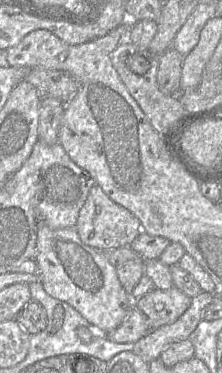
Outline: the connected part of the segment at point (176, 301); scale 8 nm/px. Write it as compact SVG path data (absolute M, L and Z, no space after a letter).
M175 287L154 289L134 300L134 307L146 316L149 331L176 322L190 307L191 299Z

